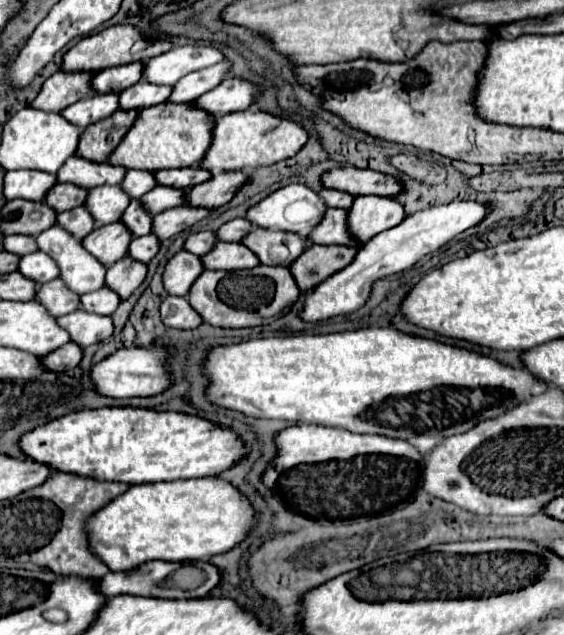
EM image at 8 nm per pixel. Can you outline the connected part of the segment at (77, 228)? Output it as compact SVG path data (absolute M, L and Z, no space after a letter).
M78 206L74 210L66 210L66 212L58 214L56 224L66 228L76 238L86 238L86 234L90 234L96 228L96 222L94 222L92 214L86 210L86 206Z

